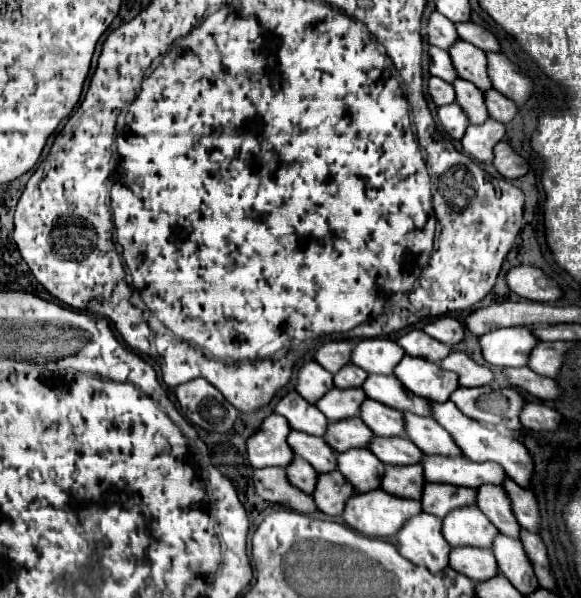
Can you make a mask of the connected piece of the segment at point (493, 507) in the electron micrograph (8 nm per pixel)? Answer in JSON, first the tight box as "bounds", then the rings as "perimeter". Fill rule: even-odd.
{"bounds":[475,484,517,538],"perimeter":[[[483,484],[477,488],[477,498],[475,498],[475,506],[489,516],[491,524],[499,530],[505,532],[507,536],[517,538],[517,520],[513,520],[513,512],[509,512],[509,498],[505,496],[505,492],[501,492],[501,488],[493,486],[493,484]]]}

